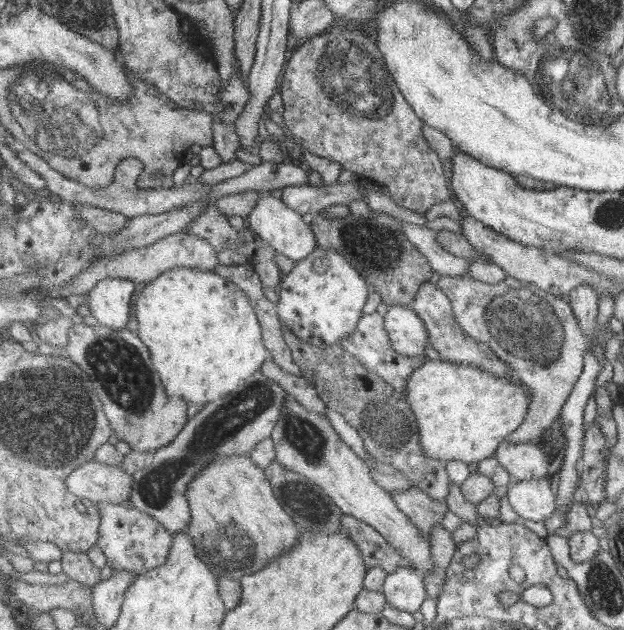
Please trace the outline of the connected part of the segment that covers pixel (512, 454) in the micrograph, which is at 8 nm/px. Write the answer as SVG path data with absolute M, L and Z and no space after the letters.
M507 439L499 445L495 457L503 466L507 467L514 481L528 481L547 476L547 470L549 470L549 455L548 448L542 442L515 443Z

